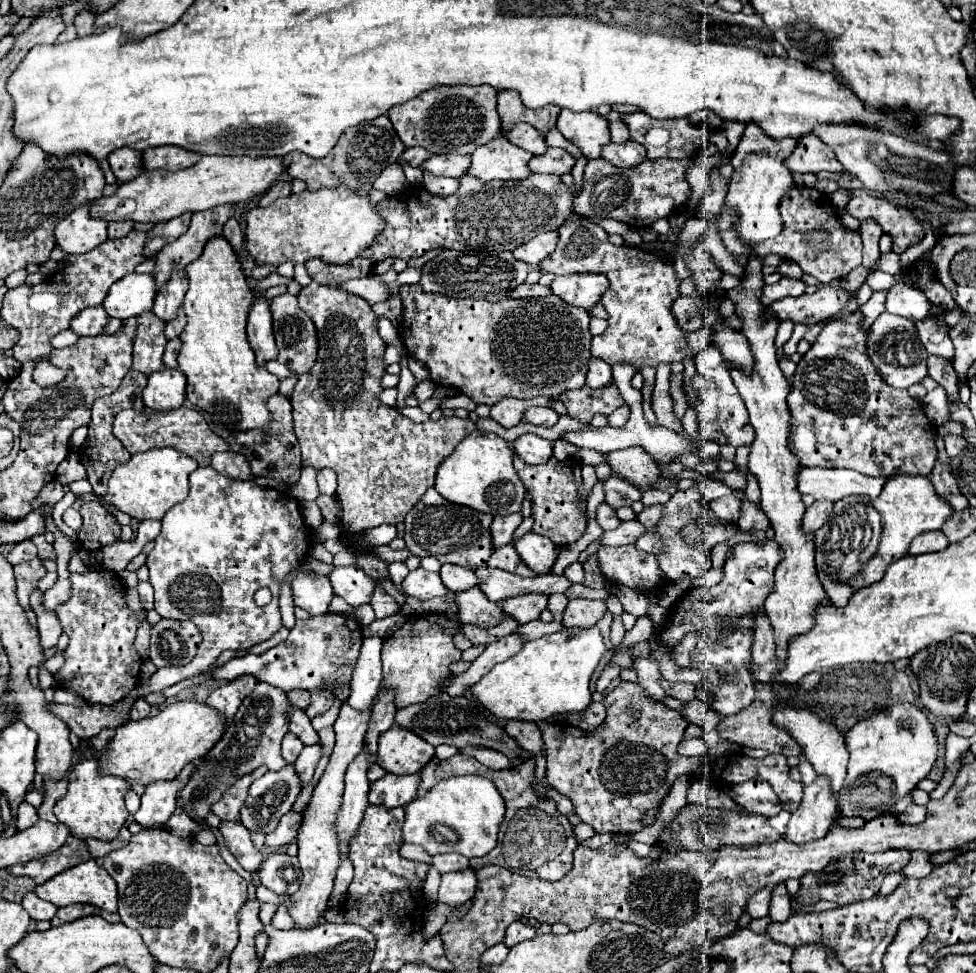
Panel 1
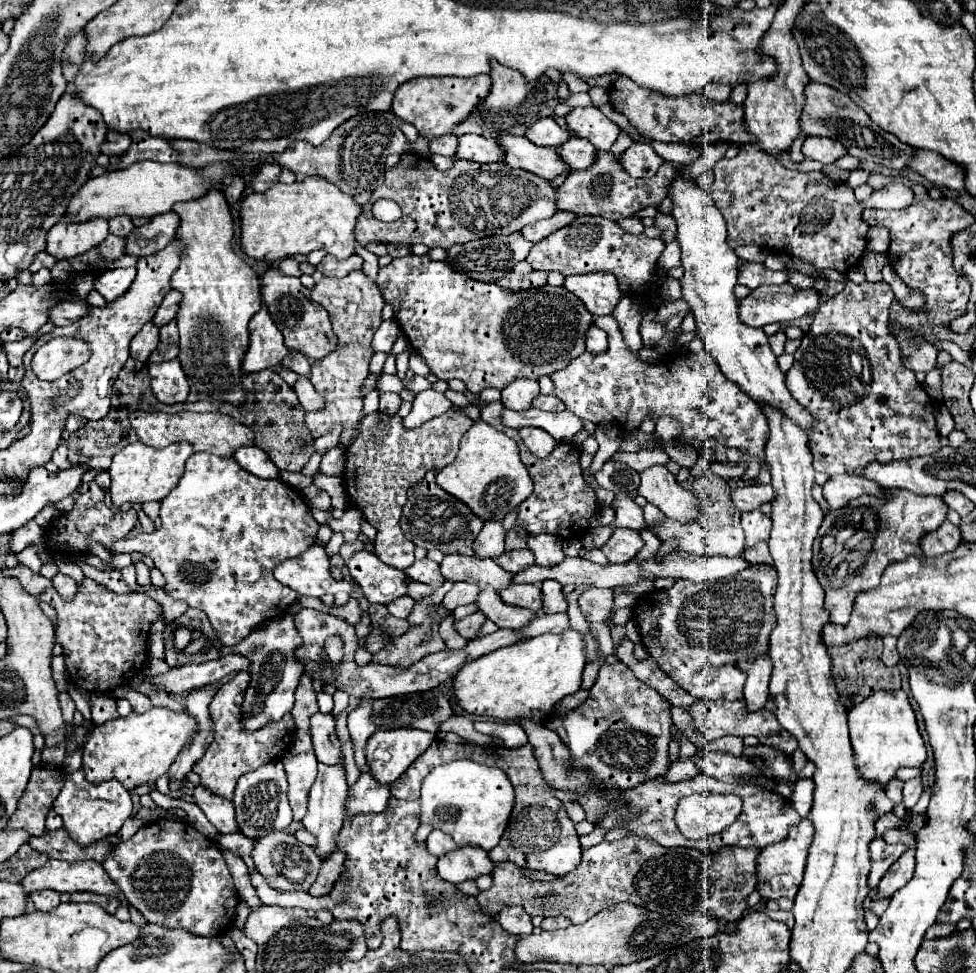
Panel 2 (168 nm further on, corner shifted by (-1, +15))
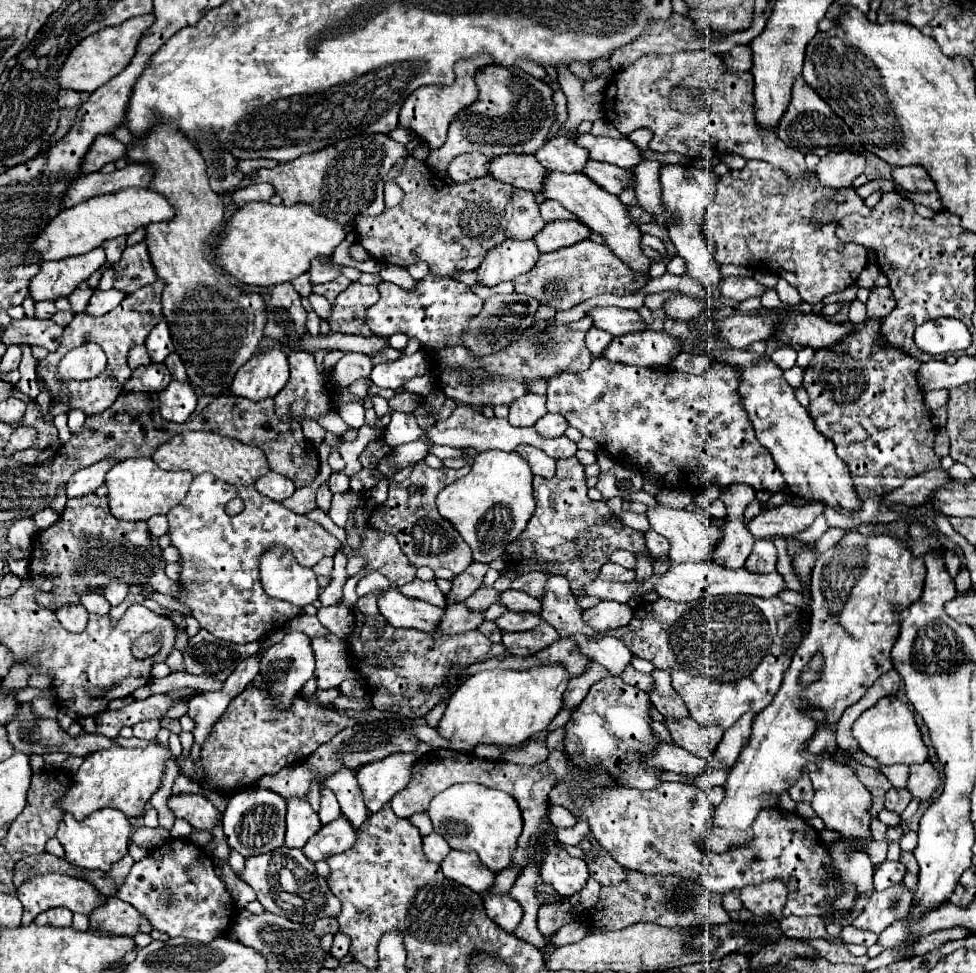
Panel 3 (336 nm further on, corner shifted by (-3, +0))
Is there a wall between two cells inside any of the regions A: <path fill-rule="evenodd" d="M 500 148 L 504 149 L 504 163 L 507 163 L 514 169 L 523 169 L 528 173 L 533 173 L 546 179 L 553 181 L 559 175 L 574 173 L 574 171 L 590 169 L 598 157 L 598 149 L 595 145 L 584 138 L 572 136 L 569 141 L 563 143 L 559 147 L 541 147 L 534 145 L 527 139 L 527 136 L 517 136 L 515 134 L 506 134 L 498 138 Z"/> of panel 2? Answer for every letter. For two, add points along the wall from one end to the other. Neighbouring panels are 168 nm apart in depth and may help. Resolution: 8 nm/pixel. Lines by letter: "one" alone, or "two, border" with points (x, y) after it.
A: two, border (556, 147), (557, 154), (574, 170)

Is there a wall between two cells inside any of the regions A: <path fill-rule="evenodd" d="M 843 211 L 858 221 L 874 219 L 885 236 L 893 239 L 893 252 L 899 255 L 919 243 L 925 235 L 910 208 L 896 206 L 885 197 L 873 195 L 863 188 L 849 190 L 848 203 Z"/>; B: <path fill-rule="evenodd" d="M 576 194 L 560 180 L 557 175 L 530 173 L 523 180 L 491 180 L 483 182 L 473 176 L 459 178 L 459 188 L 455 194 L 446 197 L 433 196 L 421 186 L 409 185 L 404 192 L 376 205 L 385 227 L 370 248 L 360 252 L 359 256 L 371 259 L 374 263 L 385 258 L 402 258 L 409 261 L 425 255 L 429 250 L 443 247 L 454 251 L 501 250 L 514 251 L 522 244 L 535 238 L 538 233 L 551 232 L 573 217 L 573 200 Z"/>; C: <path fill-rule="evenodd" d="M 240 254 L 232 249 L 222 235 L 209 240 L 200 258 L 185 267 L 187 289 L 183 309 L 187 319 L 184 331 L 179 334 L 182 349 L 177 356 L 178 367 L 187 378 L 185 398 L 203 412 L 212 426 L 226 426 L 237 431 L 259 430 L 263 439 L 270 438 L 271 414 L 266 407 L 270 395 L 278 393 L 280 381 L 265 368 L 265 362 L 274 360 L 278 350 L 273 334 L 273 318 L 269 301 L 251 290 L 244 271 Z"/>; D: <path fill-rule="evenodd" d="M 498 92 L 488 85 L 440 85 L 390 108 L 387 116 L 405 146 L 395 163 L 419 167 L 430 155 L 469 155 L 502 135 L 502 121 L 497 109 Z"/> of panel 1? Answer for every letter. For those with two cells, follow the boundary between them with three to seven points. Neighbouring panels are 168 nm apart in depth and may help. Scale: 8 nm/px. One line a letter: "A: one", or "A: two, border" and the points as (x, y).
A: one
B: one
C: two, border (256, 295), (247, 312), (245, 334), (255, 360), (264, 367)
D: two, border (405, 148), (421, 146), (430, 154)

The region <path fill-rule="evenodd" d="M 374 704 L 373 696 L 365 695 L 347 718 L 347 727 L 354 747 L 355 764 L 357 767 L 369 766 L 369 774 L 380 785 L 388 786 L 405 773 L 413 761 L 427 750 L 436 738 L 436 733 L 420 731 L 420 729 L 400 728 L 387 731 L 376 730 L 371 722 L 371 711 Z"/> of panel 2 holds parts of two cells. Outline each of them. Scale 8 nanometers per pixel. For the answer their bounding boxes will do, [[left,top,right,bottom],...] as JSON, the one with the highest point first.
[[347,695,376,768],[366,729,436,785]]

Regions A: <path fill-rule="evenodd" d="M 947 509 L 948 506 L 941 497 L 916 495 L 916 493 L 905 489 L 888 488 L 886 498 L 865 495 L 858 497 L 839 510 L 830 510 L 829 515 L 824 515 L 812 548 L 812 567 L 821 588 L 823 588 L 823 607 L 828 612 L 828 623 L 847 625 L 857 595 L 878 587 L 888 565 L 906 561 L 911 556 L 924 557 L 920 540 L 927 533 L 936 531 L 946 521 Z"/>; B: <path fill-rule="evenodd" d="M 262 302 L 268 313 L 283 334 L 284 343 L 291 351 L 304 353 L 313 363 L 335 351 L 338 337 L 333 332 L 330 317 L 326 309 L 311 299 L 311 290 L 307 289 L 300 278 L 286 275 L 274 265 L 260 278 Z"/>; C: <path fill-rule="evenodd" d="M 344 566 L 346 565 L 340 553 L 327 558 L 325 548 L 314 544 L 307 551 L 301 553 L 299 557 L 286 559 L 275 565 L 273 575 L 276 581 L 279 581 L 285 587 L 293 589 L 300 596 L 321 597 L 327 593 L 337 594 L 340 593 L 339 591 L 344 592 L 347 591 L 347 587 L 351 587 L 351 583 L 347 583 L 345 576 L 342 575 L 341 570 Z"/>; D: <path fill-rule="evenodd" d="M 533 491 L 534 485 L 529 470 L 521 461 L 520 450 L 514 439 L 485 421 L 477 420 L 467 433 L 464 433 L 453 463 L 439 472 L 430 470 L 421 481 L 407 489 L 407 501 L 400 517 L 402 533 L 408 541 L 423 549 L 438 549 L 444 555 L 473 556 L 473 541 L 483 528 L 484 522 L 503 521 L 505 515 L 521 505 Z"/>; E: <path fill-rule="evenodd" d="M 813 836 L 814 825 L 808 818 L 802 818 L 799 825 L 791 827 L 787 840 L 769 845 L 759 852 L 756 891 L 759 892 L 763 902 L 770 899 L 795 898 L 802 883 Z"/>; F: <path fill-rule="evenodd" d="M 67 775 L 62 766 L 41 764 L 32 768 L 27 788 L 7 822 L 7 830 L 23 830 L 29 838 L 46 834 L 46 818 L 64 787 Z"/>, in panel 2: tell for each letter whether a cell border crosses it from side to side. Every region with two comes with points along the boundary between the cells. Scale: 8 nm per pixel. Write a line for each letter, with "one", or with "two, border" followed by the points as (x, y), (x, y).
A: one
B: one
C: two, border (329, 558), (330, 573), (337, 580), (344, 579)
D: two, border (436, 472), (436, 484), (458, 498), (484, 521)
E: one
F: one

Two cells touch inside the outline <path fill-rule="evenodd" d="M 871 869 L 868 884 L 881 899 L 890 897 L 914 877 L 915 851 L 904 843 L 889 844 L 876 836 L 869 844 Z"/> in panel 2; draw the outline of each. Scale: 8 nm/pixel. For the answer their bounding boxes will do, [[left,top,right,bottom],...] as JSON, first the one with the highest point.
[[868,836,908,888],[876,848,915,899]]

